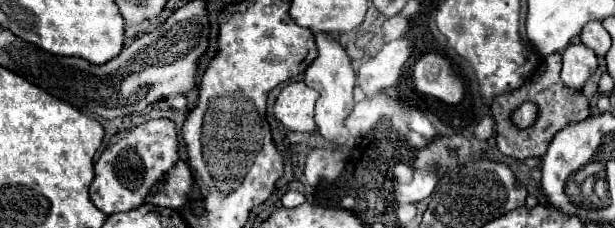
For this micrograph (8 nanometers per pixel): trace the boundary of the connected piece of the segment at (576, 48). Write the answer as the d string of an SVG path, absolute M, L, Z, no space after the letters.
M571 43L563 51L561 81L567 87L581 89L585 85L585 81L593 75L595 69L597 69L597 55L583 43Z

